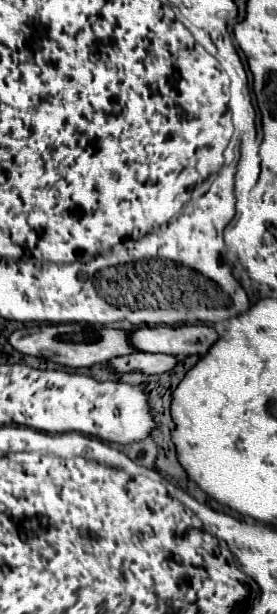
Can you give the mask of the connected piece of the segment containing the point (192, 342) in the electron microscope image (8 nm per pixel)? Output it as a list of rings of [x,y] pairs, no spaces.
[[[204,324],[156,326],[132,332],[132,342],[142,352],[162,352],[174,356],[206,354],[220,340],[220,332]]]

